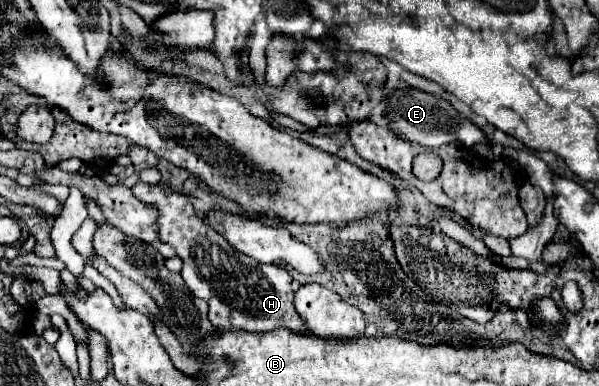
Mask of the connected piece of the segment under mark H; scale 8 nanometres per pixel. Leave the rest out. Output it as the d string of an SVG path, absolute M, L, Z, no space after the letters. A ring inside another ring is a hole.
M138 182L132 188L136 198L146 204L154 204L160 212L160 240L174 246L176 254L184 260L182 278L194 296L206 300L210 306L210 322L216 330L248 330L270 332L276 328L290 328L306 334L308 328L296 314L292 304L292 276L288 270L260 264L250 256L236 252L224 236L220 236L208 222L204 222L192 208L190 200L178 192L172 192L164 182L147 184Z

